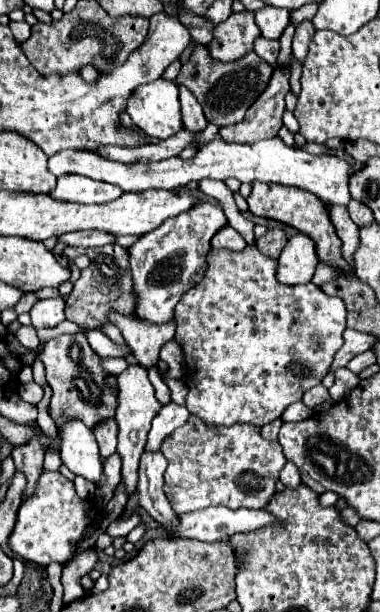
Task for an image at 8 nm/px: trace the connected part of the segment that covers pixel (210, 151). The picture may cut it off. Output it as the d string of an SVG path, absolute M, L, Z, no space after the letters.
M221 136L213 138L207 146L201 146L199 152L191 160L181 158L167 158L161 162L115 162L107 160L99 154L81 152L81 150L65 150L49 158L47 168L55 176L63 174L79 174L87 176L91 180L107 182L113 186L119 186L125 192L145 192L145 190L175 190L179 186L189 184L191 180L201 182L203 178L211 180L227 180L237 178L239 182L267 182L267 184L283 184L283 186L295 186L301 190L307 190L315 194L317 198L325 202L335 202L347 206L349 202L349 178L353 176L353 166L337 156L311 156L301 148L285 146L279 136L271 140L261 140L253 144L235 144L225 142Z

